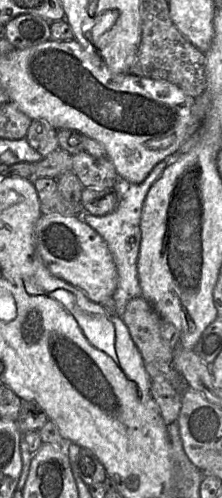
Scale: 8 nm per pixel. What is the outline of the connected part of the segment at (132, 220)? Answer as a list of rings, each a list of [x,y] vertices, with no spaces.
[[[166,157],[163,161],[159,162],[151,170],[146,179],[139,184],[134,184],[119,178],[112,188],[118,199],[116,209],[106,215],[96,216],[85,213],[84,216],[80,217],[102,237],[113,256],[118,275],[117,287],[113,298],[116,305],[116,314],[119,317],[123,316],[126,306],[131,299],[141,296],[137,262],[141,242],[140,222],[142,208],[151,186],[168,167],[169,163],[170,157]]]

